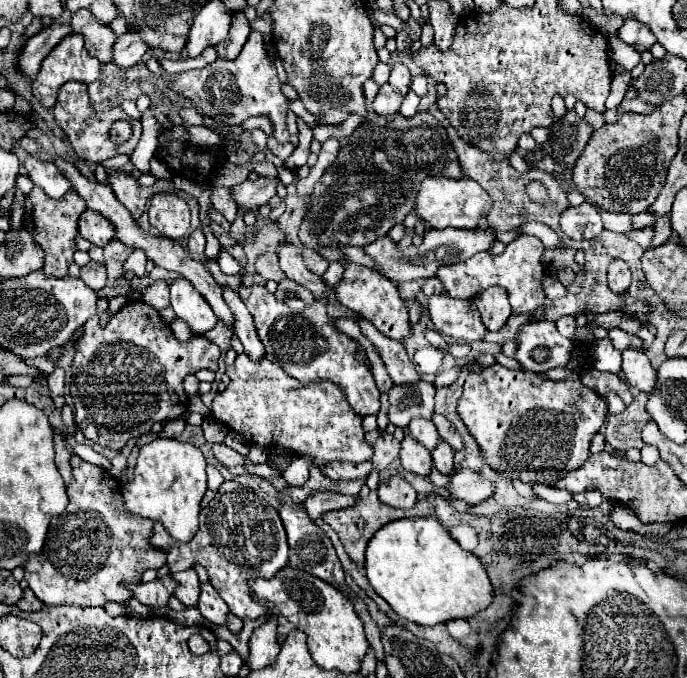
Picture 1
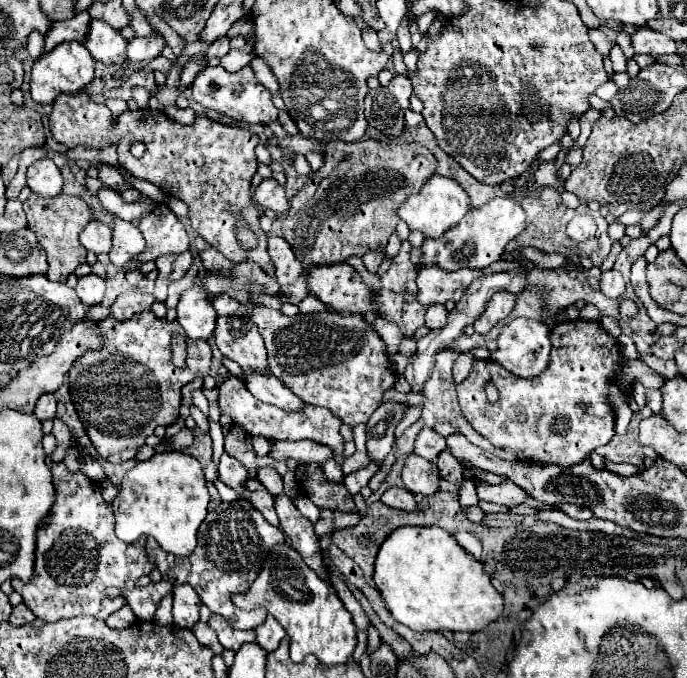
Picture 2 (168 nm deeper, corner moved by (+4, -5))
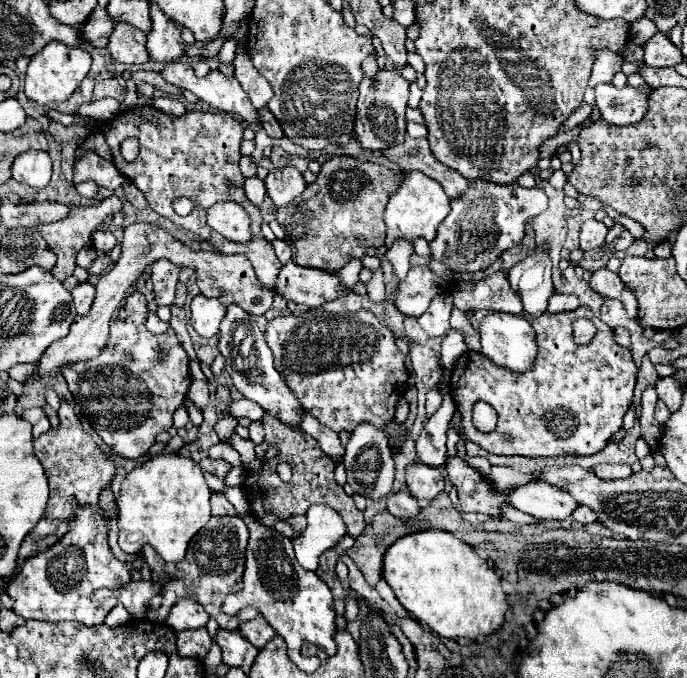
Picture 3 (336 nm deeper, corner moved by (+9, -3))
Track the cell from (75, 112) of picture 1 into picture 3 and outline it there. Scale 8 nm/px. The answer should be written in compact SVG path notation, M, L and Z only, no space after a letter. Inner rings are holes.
M131 107L131 109L115 115L113 121L95 123L92 128L82 124L65 127L59 121L51 121L49 131L55 137L55 141L59 141L59 143L63 143L63 141L82 143L95 133L103 133L111 147L115 167L139 191L143 191L143 195L153 211L167 217L175 225L201 235L219 253L243 253L253 263L253 269L255 269L257 277L261 279L261 283L267 287L275 287L275 279L281 269L281 263L273 251L273 245L261 233L263 219L261 219L259 209L245 197L245 191L243 191L245 179L239 171L239 159L241 159L239 143L243 139L243 127L235 117L223 115L223 113L187 113L185 117L169 117L155 107L143 107L143 109ZM127 137L135 137L139 141L139 155L133 163L125 161L121 155L121 143ZM177 197L187 197L195 203L189 217L179 217L173 211L171 205L173 205L173 199L177 199ZM215 201L235 201L249 213L253 235L247 243L229 241L205 223L205 211Z

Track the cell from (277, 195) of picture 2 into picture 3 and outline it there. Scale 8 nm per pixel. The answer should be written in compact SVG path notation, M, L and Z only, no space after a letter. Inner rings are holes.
M285 167L285 169L269 171L265 179L265 187L275 207L285 207L297 195L301 195L307 185L305 185L303 175L295 167Z

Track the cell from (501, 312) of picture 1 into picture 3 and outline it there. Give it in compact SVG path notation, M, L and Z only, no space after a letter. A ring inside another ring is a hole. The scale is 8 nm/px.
M497 271L495 275L489 275L477 283L457 283L453 287L453 301L461 311L487 309L513 315L519 315L523 311L523 303L519 295L511 291L505 271Z

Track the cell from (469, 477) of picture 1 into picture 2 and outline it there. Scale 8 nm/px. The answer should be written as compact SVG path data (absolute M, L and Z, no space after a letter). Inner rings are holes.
M478 481L476 483L476 493L480 501L488 501L488 503L498 503L498 505L520 505L528 495L512 481L500 483L500 485L492 485L488 481Z

